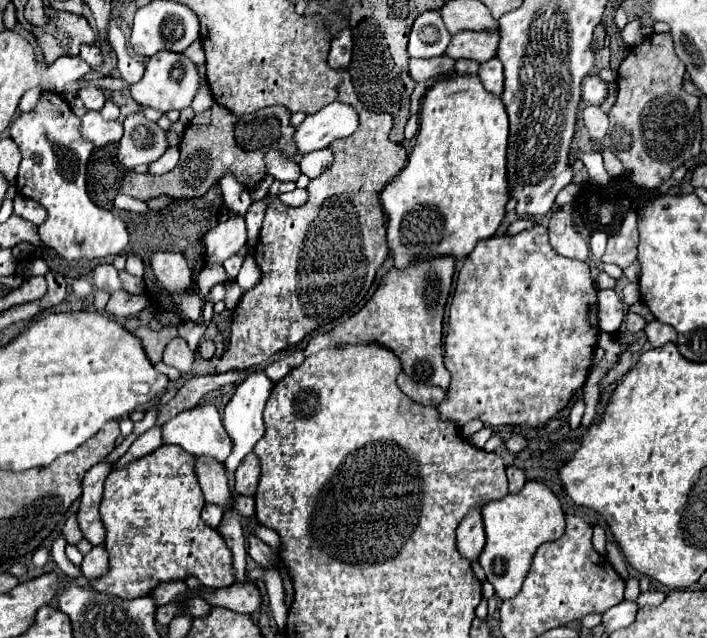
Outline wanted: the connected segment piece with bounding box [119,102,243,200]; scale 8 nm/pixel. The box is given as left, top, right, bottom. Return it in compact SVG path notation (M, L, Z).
M217 102L213 106L211 122L207 126L197 126L197 124L187 124L179 150L181 158L179 164L163 176L151 176L151 174L135 174L127 172L123 182L121 182L121 192L129 194L137 200L147 200L147 198L157 198L161 194L171 196L171 198L197 198L203 196L213 184L219 182L223 172L231 170L235 174L235 162L243 158L243 150L237 146L235 136L233 136L233 114L229 110L217 110Z

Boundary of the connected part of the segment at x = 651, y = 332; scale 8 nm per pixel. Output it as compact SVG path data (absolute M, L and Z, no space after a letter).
M659 320L649 322L645 328L645 334L651 346L663 346L665 342L677 342L677 332L671 326L661 324Z

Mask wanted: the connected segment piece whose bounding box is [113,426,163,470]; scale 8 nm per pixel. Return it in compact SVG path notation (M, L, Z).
M161 426L149 428L145 434L137 436L137 440L131 444L131 448L129 448L129 450L115 462L113 470L121 470L121 468L127 466L129 462L133 462L133 460L145 456L147 452L157 450L161 444L163 444L163 432L161 432Z

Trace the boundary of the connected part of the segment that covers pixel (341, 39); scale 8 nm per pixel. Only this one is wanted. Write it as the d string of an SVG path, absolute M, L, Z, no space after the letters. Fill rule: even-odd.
M343 30L337 34L337 38L331 42L331 50L329 50L329 66L333 70L345 70L351 62L351 30Z

